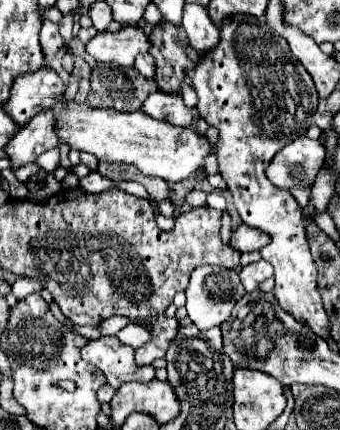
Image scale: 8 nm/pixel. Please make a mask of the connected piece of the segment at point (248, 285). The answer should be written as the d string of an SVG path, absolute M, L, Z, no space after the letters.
M261 259L257 263L251 263L251 265L243 267L241 273L239 273L239 277L243 281L243 287L247 291L251 291L251 289L257 289L265 279L273 277L273 267L267 261Z

